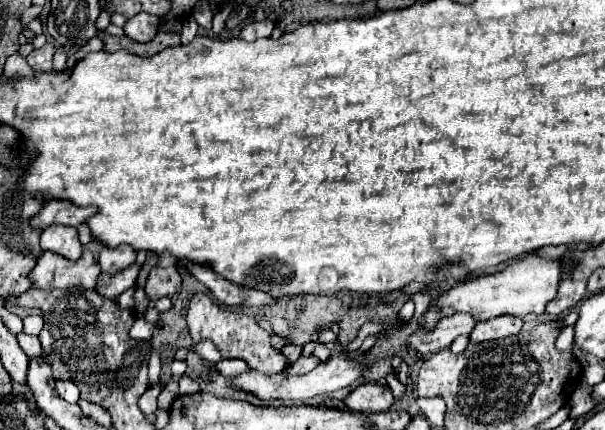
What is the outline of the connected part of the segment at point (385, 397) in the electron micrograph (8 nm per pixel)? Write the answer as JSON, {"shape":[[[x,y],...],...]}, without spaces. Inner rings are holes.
{"shape":[[[364,383],[356,387],[346,399],[344,405],[352,411],[364,411],[364,413],[378,413],[388,411],[394,403],[392,391],[380,383]]]}

